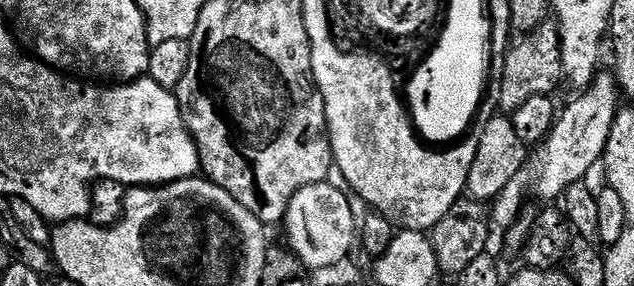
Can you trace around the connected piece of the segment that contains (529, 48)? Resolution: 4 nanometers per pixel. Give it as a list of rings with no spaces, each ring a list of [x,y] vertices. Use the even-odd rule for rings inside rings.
[[[544,22],[533,32],[522,35],[517,41],[506,51],[505,67],[499,72],[501,89],[497,95],[497,108],[505,114],[519,110],[519,106],[523,106],[527,98],[556,93],[557,79],[560,81],[563,76],[561,36],[552,23]]]

